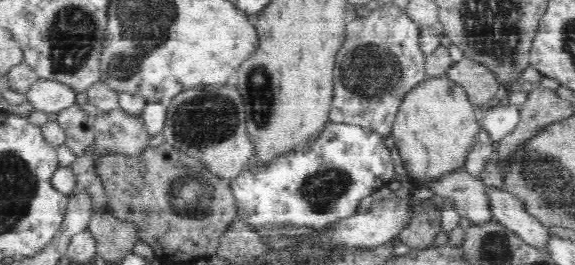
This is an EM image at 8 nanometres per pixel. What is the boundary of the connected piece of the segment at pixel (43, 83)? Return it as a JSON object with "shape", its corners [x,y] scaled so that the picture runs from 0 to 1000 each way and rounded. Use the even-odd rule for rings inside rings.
{"shape":[[[68,298],[45,340],[43,358],[59,415],[73,415],[83,434],[104,423],[125,400],[132,381],[132,343],[96,309],[94,302]]]}

